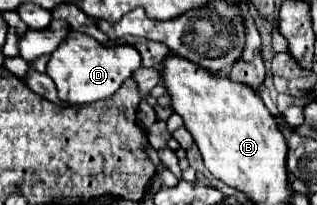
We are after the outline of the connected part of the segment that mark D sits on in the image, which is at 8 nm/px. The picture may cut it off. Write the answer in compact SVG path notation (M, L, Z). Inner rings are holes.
M71 31L69 37L51 53L51 59L47 63L47 75L55 81L61 101L67 101L71 105L85 105L111 97L123 85L123 81L129 79L133 71L139 67L141 55L135 47L131 45L105 47L85 33Z

